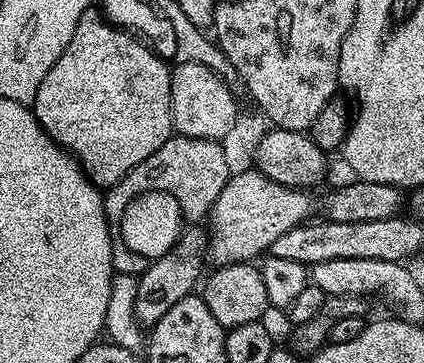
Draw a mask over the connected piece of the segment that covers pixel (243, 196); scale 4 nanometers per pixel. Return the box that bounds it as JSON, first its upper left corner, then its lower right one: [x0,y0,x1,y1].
[208,169,313,267]

